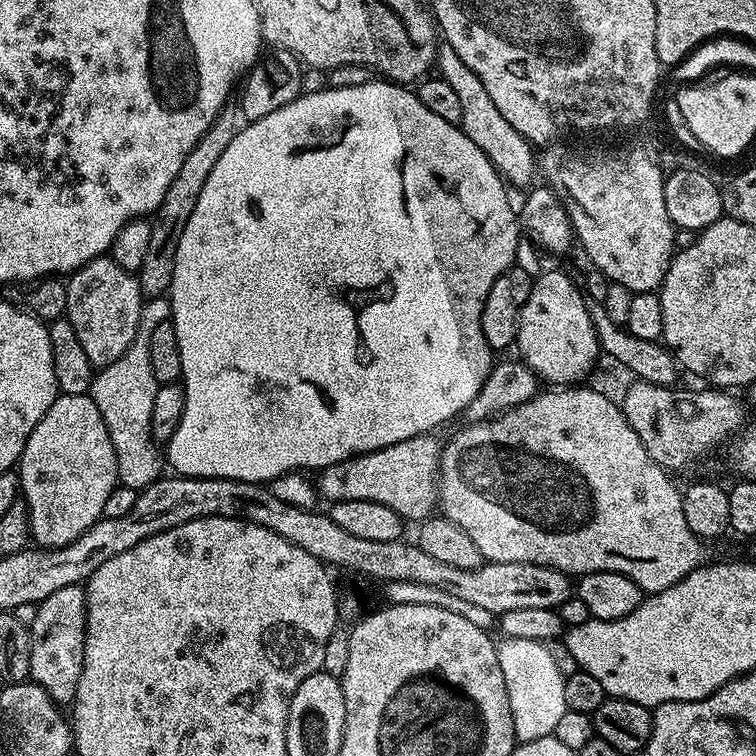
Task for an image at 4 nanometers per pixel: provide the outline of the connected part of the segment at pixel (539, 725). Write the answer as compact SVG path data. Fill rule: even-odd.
M503 638L497 643L502 678L506 678L506 694L510 694L510 714L514 714L514 734L519 743L534 742L552 735L554 726L568 712L566 686L558 662L554 662L547 643L530 638Z

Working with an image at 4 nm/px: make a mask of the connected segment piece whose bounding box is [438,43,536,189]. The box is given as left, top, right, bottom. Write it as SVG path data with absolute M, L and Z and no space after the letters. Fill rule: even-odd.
M449 44L439 45L438 75L441 80L450 82L450 86L454 86L454 91L458 94L462 106L462 122L459 127L464 129L470 142L474 142L474 146L478 146L487 154L496 171L513 189L527 189L533 183L532 175L536 172L536 160L532 157L533 145L529 144L526 138L522 138L522 134L518 134L518 130L514 130L514 126L510 126L506 118L502 118L502 113L499 112L498 106L494 106L490 94L486 94L482 78L478 78L478 74L474 74L474 70L470 70L470 66L466 66L466 62L458 58L458 54L454 54Z

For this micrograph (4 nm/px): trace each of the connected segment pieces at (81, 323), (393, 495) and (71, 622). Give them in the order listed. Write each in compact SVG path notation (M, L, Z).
M105 254L83 264L67 277L66 283L66 319L74 326L74 334L78 342L82 342L82 350L86 350L86 358L90 358L93 369L118 362L118 358L126 354L130 342L134 342L140 312L144 308L146 297L140 291L139 279L122 270L111 255Z
M425 434L422 436L415 436L414 438L406 438L402 442L394 442L394 446L386 446L382 450L374 450L373 452L364 452L360 456L351 456L349 460L338 462L334 466L323 469L319 473L318 479L319 495L328 502L335 502L338 500L353 500L354 502L378 502L381 506L390 506L390 510L397 512L405 522L419 522L427 520L429 516L433 515L434 509L438 504L438 481L440 479L440 450L442 447L441 441L436 441L437 437L432 434Z
M81 585L62 586L62 590L54 590L50 598L36 605L37 613L31 624L32 645L30 646L30 670L28 671L31 683L42 686L46 694L55 704L61 706L71 705L76 699L78 678L82 678L84 665L84 639L86 638L86 591Z

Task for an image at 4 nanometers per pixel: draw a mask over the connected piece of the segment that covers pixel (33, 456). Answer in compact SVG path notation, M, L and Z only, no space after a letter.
M57 395L46 410L44 420L38 422L22 450L18 465L23 503L28 505L28 521L32 527L31 539L42 548L61 548L78 538L101 515L108 493L118 487L114 446L108 443L106 422L100 420L98 406L92 404L91 395Z

